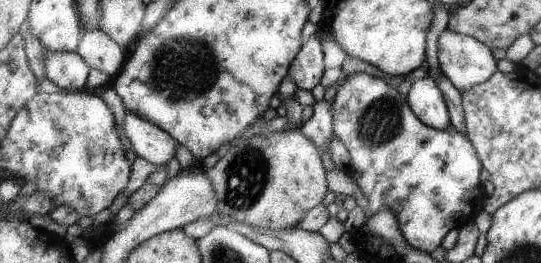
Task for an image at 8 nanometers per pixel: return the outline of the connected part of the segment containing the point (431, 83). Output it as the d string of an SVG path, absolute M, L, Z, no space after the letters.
M433 77L418 79L407 95L408 102L425 125L450 132L453 119L445 93Z

